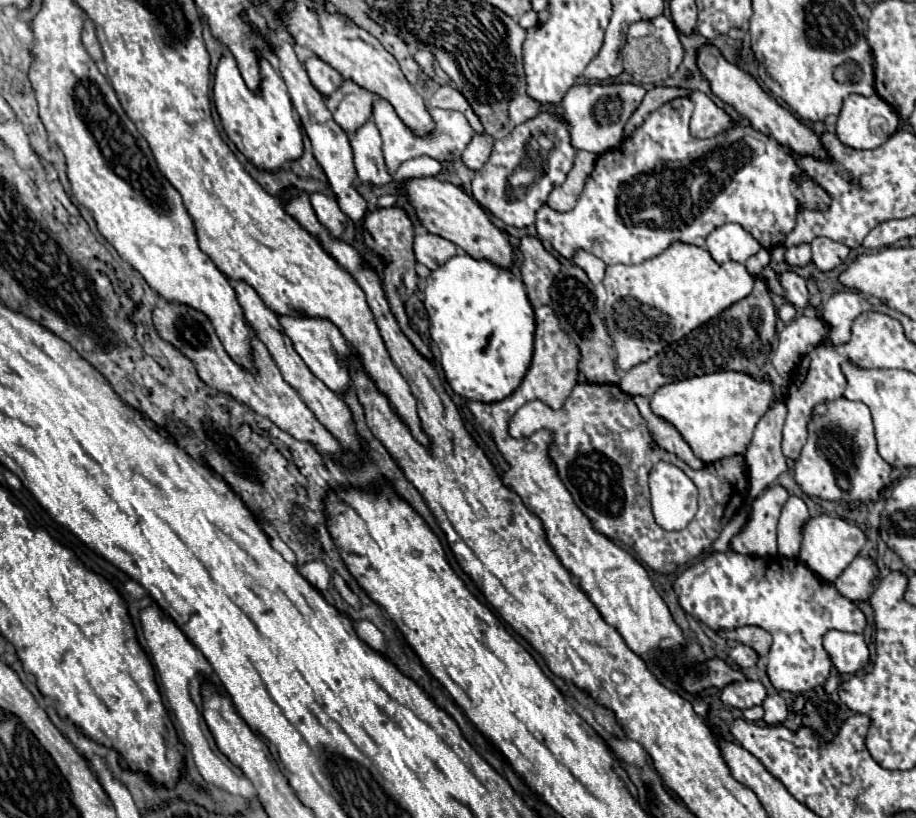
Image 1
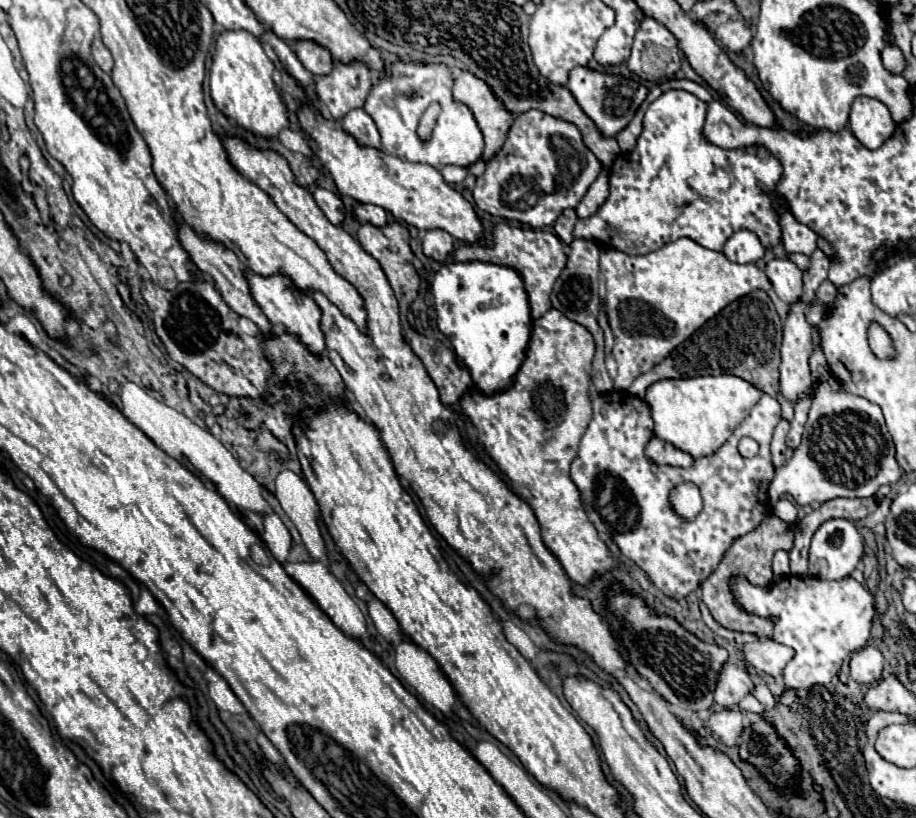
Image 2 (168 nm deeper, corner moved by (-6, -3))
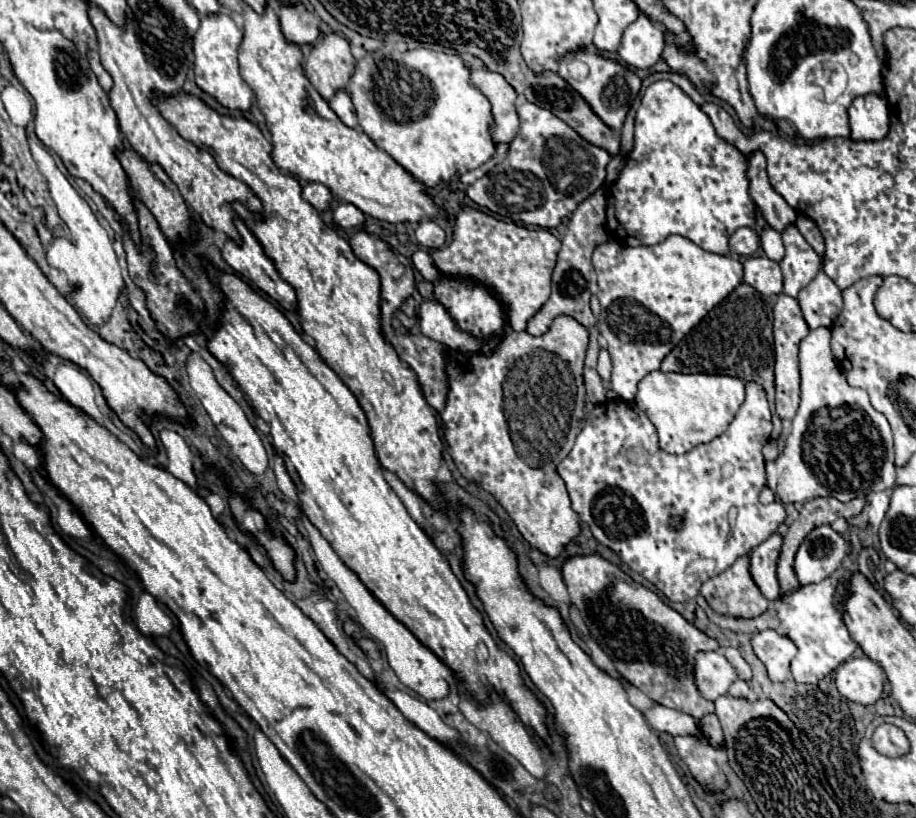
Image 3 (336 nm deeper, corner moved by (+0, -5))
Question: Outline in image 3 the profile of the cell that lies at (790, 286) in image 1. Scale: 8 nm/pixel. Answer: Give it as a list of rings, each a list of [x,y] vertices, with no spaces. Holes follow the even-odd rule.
[[[751,256],[743,262],[743,280],[763,296],[781,294],[783,274],[775,260],[767,256]]]

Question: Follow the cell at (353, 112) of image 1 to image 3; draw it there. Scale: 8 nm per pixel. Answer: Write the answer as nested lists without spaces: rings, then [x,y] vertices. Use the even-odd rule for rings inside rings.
[[[331,32],[323,36],[321,44],[317,42],[313,46],[305,62],[305,74],[321,96],[329,100],[337,88],[345,88],[349,82],[349,72],[353,72],[353,64],[355,58],[351,56],[349,42]]]

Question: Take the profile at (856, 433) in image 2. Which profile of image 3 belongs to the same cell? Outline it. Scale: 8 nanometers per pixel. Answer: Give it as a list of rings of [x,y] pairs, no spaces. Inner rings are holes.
[[[819,328],[811,330],[807,338],[801,340],[799,360],[801,360],[801,404],[797,416],[793,418],[791,434],[785,440],[781,454],[765,462],[767,486],[785,504],[805,502],[817,496],[833,496],[841,502],[853,498],[865,498],[869,492],[881,492],[895,486],[895,466],[893,466],[893,438],[887,418],[877,412],[865,390],[847,384],[847,378],[831,354],[831,330]]]

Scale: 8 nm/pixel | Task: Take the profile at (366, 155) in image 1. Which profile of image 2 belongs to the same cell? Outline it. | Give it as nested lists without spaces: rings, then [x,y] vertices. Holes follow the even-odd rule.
[[[357,108],[357,110],[351,110],[341,122],[341,128],[351,134],[359,146],[369,146],[369,148],[375,148],[375,150],[381,150],[381,138],[379,138],[379,130],[375,126],[375,122],[371,122],[371,116]]]

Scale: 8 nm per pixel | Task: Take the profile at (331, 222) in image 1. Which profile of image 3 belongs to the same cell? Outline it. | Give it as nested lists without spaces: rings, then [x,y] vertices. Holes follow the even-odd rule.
[[[311,182],[311,184],[307,184],[307,186],[303,188],[303,198],[305,198],[313,208],[317,208],[319,212],[323,212],[323,210],[327,210],[327,208],[331,206],[333,194],[331,194],[331,190],[329,190],[327,186]]]

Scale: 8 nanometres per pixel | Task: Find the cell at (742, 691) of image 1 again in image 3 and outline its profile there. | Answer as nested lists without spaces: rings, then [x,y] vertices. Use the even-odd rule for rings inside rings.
[[[697,652],[693,676],[697,690],[707,700],[717,700],[719,696],[727,694],[733,680],[737,680],[735,668],[721,652]]]

